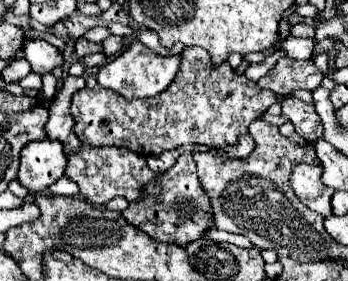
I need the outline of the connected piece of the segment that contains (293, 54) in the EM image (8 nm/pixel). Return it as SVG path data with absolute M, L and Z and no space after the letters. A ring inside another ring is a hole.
M289 36L279 42L279 52L283 52L287 58L293 58L293 60L307 60L313 54L313 50L315 50L313 38Z

